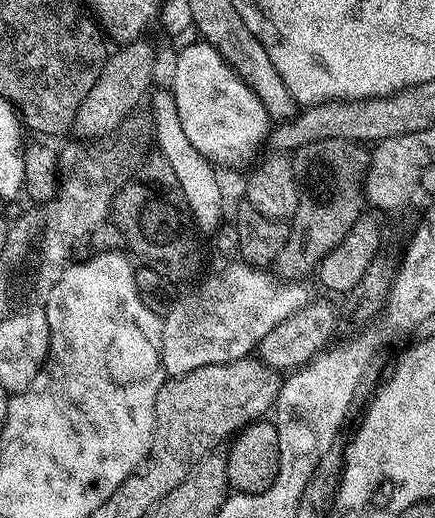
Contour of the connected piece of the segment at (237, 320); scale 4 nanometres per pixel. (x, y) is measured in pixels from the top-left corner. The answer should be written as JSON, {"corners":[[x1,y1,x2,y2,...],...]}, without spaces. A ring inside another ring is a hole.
{"corners":[[236,263,207,277,194,292,187,293,170,308,168,305,161,322,161,364,165,368,166,377,186,376,191,370,199,370,199,366,215,366,246,359,256,349,257,343,271,330,275,330,279,322,283,322,283,318,291,318,291,314,303,310,311,303,311,296,301,280,288,280,269,268]]}

